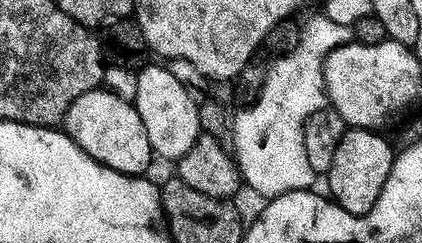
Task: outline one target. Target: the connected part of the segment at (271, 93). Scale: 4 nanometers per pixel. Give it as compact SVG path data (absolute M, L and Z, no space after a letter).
M317 17L313 23L303 22L297 48L288 55L279 56L273 62L276 64L271 64L260 98L247 109L237 110L234 121L234 163L240 166L240 179L245 184L267 197L284 195L287 191L302 191L313 186L314 172L310 169L310 161L306 161L304 123L314 113L325 110L324 61L336 47L349 42L349 39L350 28L346 25L338 25L323 17Z

